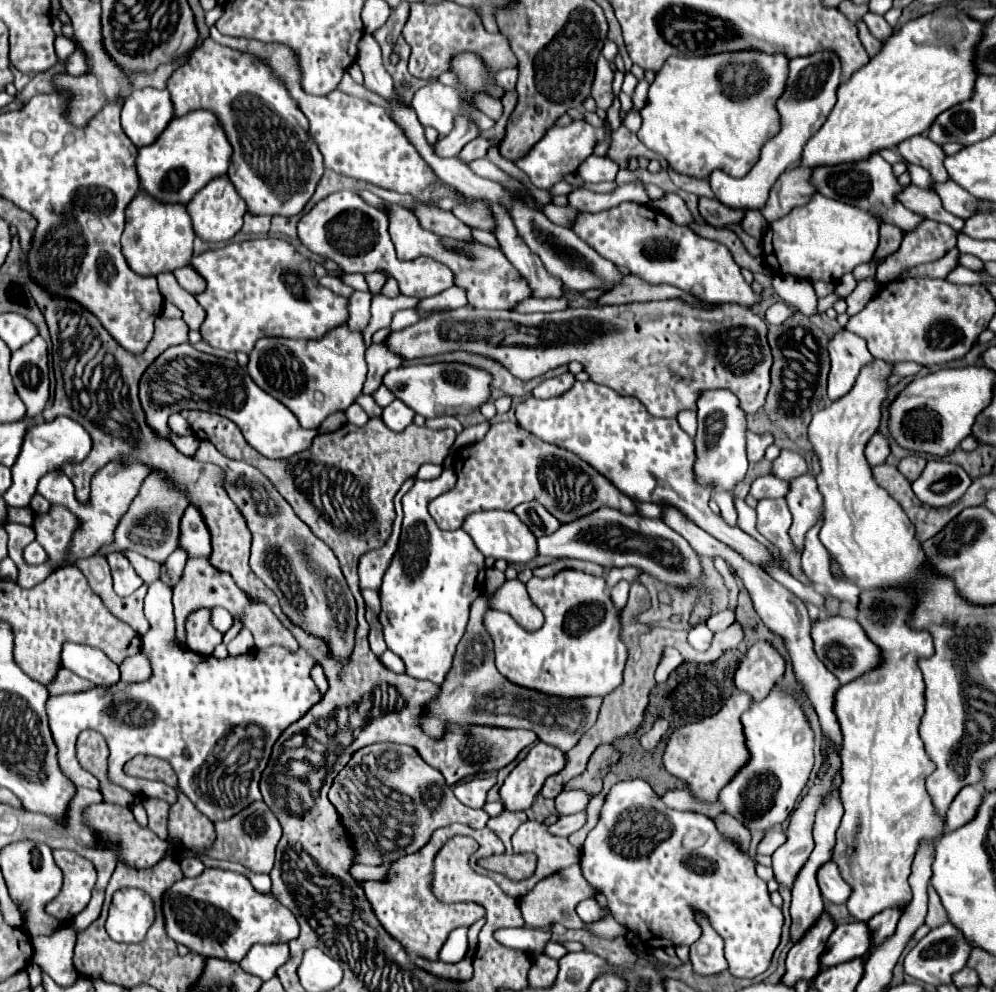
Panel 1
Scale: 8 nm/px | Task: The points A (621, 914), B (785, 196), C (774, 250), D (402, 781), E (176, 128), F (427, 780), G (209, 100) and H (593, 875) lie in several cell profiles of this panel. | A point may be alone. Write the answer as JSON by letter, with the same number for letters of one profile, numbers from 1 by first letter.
{"A":1,"B":2,"C":3,"D":4,"E":5,"F":4,"G":6,"H":1}

